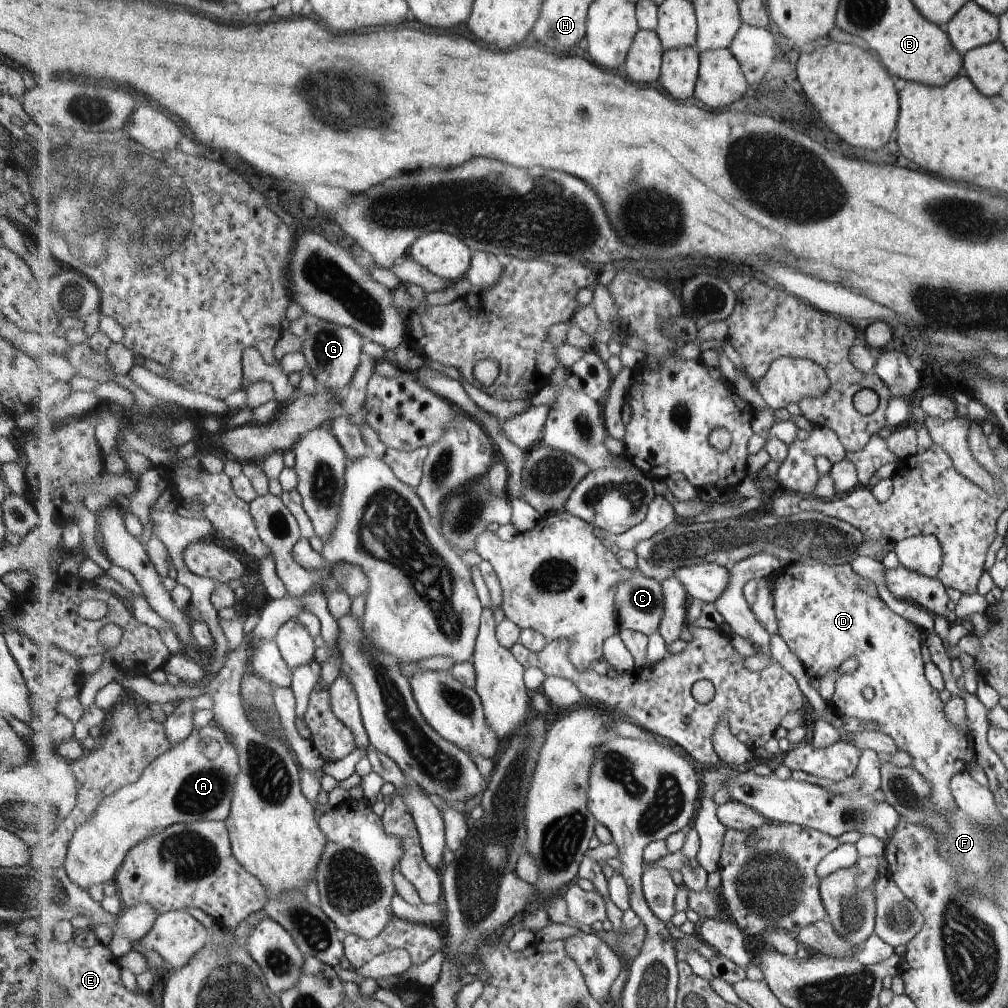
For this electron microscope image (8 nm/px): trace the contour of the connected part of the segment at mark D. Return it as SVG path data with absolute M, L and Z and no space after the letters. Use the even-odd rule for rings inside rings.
M849 562L816 563L807 565L795 563L775 574L776 583L773 592L774 610L778 620L779 634L788 648L801 660L805 672L810 678L825 678L830 672L841 668L849 658L858 661L858 667L851 676L841 676L836 682L836 694L831 704L837 714L871 720L878 723L877 730L891 737L898 750L904 750L911 756L911 764L930 784L930 803L940 815L951 815L955 808L949 782L954 774L961 773L965 764L975 756L971 754L973 746L954 727L944 715L945 703L937 696L935 689L923 676L923 660L919 652L919 634L908 620L889 610L883 600L859 590L859 574L851 568ZM870 686L874 697L869 701L863 696L863 688Z

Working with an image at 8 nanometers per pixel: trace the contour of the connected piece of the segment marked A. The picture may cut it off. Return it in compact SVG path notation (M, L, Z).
M217 722L194 729L186 741L156 758L137 782L107 797L95 816L74 834L65 864L71 880L84 889L113 883L126 854L142 840L177 823L226 821L241 772L238 748Z

